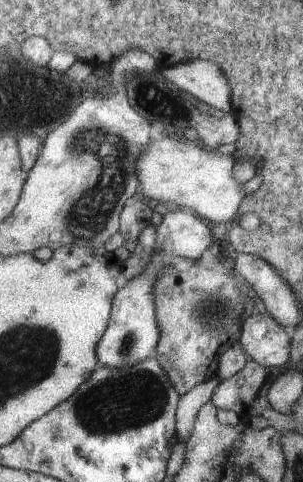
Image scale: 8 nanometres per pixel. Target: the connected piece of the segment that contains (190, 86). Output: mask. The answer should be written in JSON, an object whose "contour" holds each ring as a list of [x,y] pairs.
{"contour":[[[198,58],[180,66],[162,68],[162,76],[174,82],[182,92],[192,94],[208,106],[220,108],[226,114],[232,112],[232,86],[216,62]]]}

